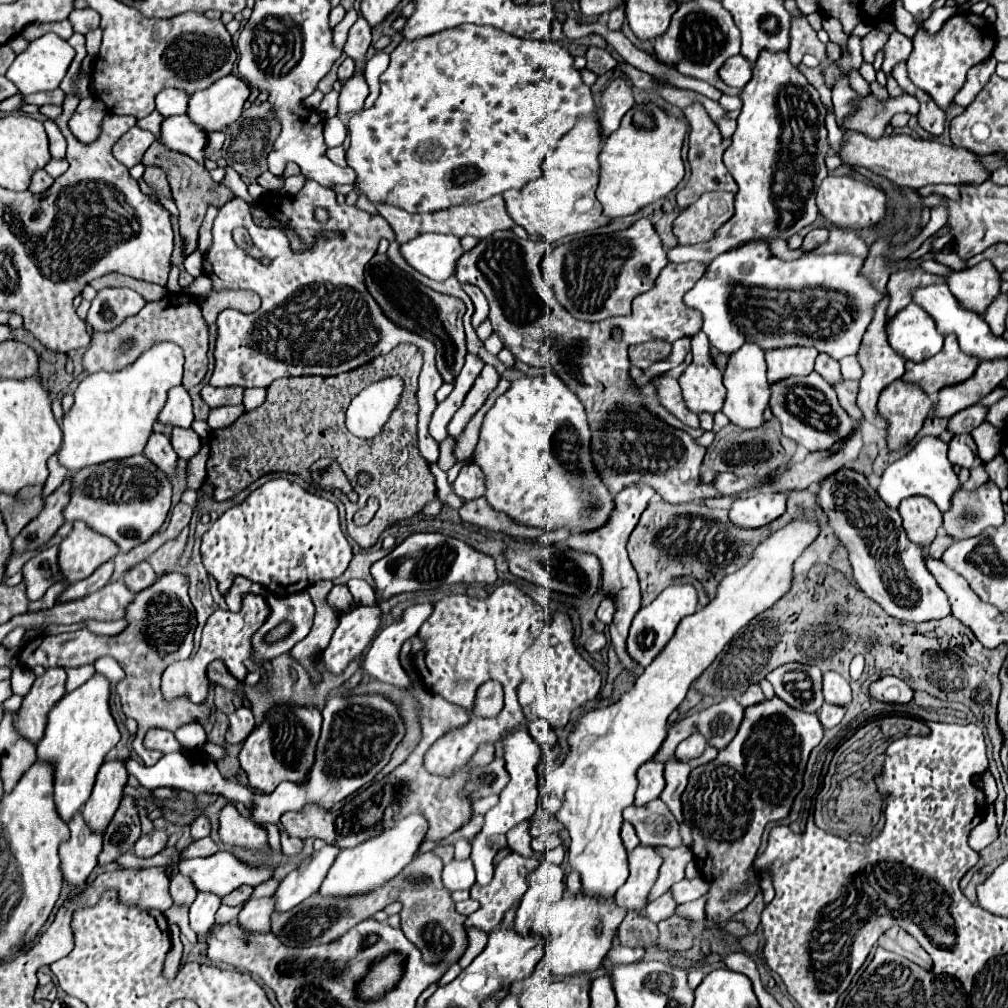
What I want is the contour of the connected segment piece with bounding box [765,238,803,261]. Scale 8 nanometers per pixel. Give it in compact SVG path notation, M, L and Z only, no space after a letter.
M773 238L771 240L766 240L768 243L772 253L783 260L790 261L797 259L803 254L803 250L801 248L791 251L787 246L787 242L781 238Z

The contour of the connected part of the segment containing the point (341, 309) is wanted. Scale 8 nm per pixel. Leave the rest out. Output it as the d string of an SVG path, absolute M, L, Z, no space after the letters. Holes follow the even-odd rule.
M305 180L303 188L295 196L280 195L277 198L277 206L271 216L281 223L276 228L264 228L257 226L253 220L253 206L247 204L243 198L233 198L225 206L219 208L219 216L213 226L213 244L211 248L203 254L203 268L205 274L213 282L213 290L253 290L261 298L261 308L253 314L243 314L239 310L223 310L217 318L217 342L215 342L215 370L209 380L211 386L243 386L243 388L253 388L253 386L269 386L273 380L283 378L283 376L309 376L309 374L319 374L319 376L333 376L341 372L355 370L373 358L391 352L397 344L415 344L423 352L423 376L419 378L419 424L417 424L418 448L421 455L429 462L436 463L439 458L439 445L429 434L429 420L433 414L433 408L437 408L435 392L441 388L443 380L441 374L437 372L435 366L435 344L431 340L425 340L409 330L403 330L391 320L385 318L377 302L371 298L371 294L365 288L365 278L363 270L365 264L373 258L377 252L379 240L387 238L389 242L395 240L393 230L389 228L389 222L379 216L379 214L367 214L365 210L349 204L337 204L335 202L335 192L331 188L323 188L315 180ZM323 206L329 210L329 222L321 224L313 216L313 208ZM285 208L285 214L278 214L279 209ZM245 226L249 236L253 238L253 244L259 246L259 250L271 258L269 266L263 266L257 258L247 256L241 248L235 246L233 242L233 228ZM329 230L341 230L345 238L325 238L323 232ZM287 232L295 232L303 244L307 244L305 250L293 252L289 246L289 236Z

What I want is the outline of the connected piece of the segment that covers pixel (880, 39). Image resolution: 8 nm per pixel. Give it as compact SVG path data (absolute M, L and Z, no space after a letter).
M873 28L873 30L863 38L863 58L865 58L867 62L873 62L873 60L875 60L875 52L885 46L887 38L889 38L889 34Z

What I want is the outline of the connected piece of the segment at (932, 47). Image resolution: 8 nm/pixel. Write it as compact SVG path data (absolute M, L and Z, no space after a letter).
M969 12L949 18L935 34L929 34L923 26L919 26L919 30L913 36L913 52L907 60L909 78L921 90L925 90L941 110L947 110L955 94L963 88L969 68L991 56L995 40L997 40L995 28L991 34L991 24L983 16Z

